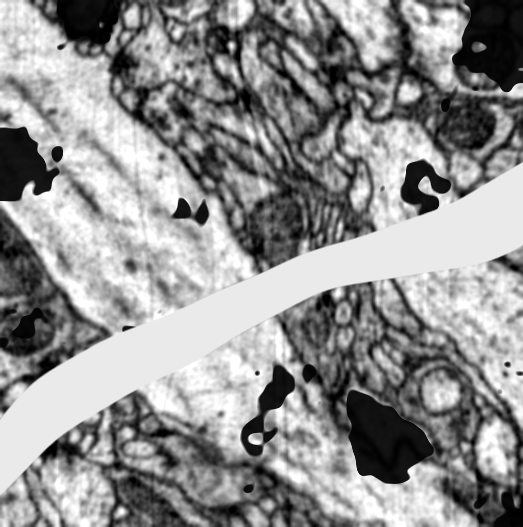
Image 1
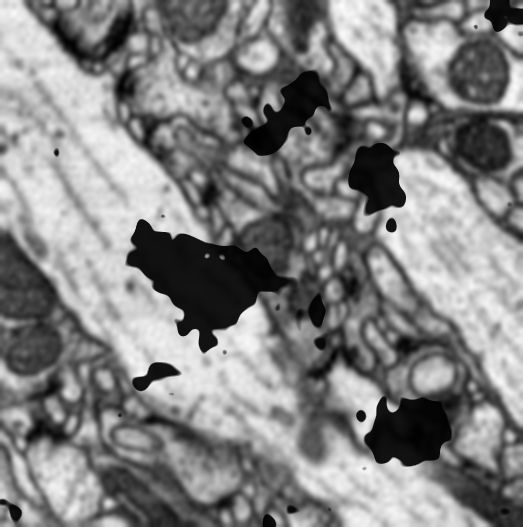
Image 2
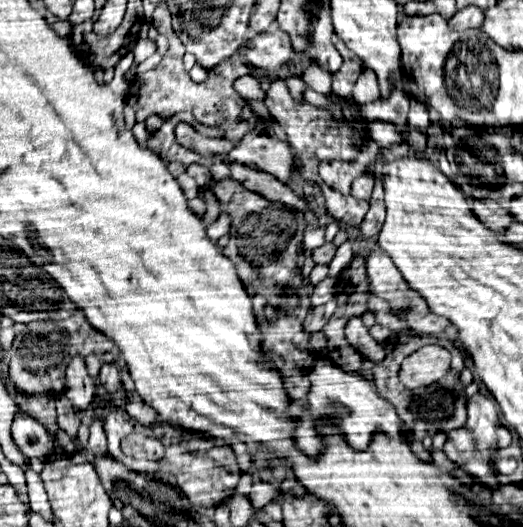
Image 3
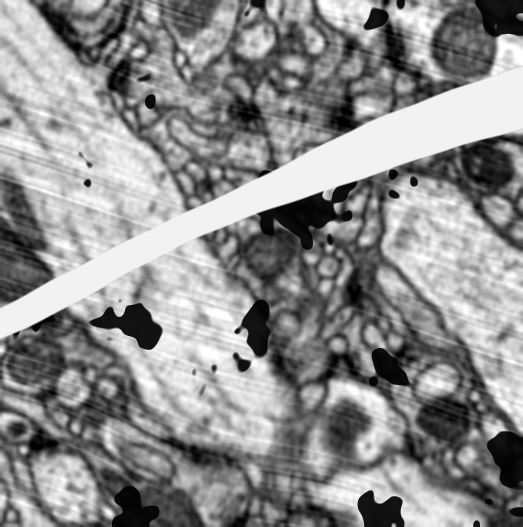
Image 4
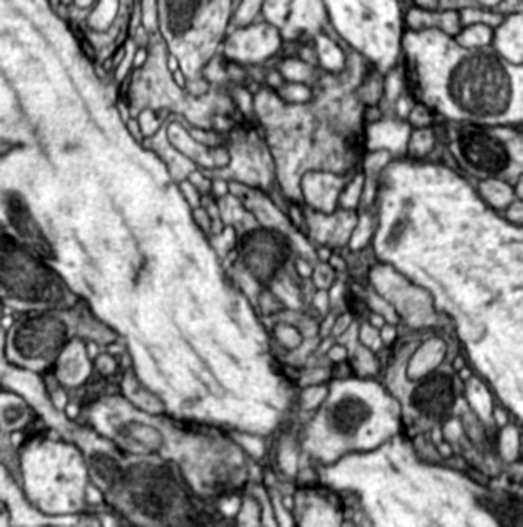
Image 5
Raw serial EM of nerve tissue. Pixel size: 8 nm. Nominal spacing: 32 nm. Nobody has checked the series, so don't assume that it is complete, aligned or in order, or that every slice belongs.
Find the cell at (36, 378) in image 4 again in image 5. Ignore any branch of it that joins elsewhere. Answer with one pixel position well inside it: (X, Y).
(38, 338)

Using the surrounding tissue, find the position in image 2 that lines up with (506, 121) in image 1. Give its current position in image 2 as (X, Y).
(521, 140)

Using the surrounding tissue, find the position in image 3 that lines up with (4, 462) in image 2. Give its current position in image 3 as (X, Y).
(20, 484)

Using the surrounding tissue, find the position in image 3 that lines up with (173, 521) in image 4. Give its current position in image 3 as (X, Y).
(165, 504)

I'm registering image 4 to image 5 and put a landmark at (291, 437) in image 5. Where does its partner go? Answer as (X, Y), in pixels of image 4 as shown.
(287, 454)

